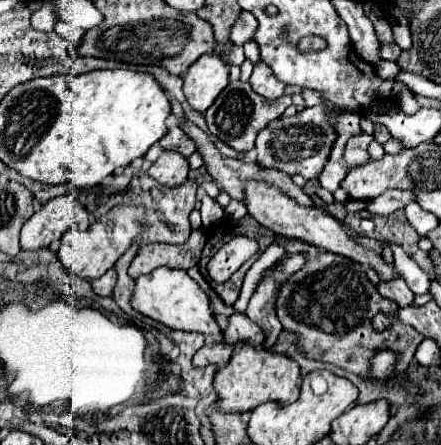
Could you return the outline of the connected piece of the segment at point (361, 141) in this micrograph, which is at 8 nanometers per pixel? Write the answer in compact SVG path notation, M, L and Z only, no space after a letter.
M362 134L362 136L354 136L348 140L346 150L344 150L344 160L348 166L362 166L362 162L370 162L370 154L368 154L368 144L374 138L370 134Z

